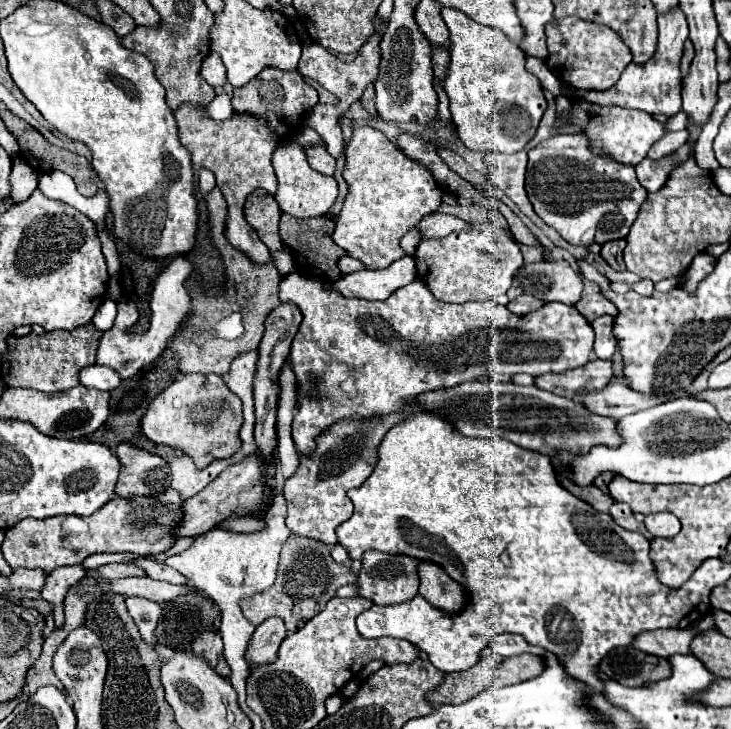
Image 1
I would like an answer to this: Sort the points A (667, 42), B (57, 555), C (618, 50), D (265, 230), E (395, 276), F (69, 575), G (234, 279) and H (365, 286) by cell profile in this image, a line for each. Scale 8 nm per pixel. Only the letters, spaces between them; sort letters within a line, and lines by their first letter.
A
B
C
D
E H
F
G

